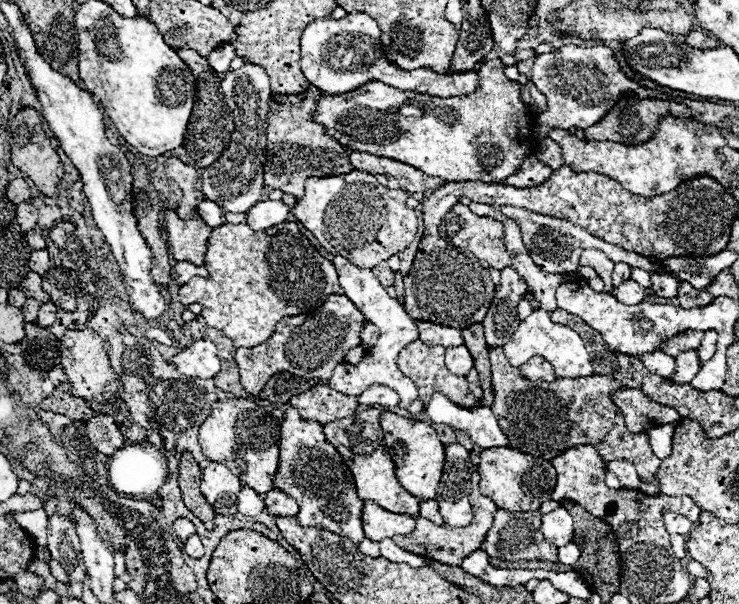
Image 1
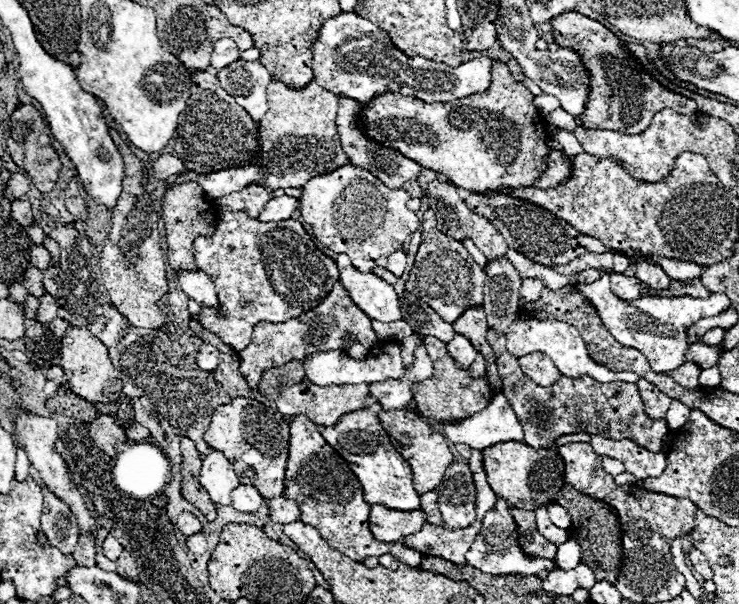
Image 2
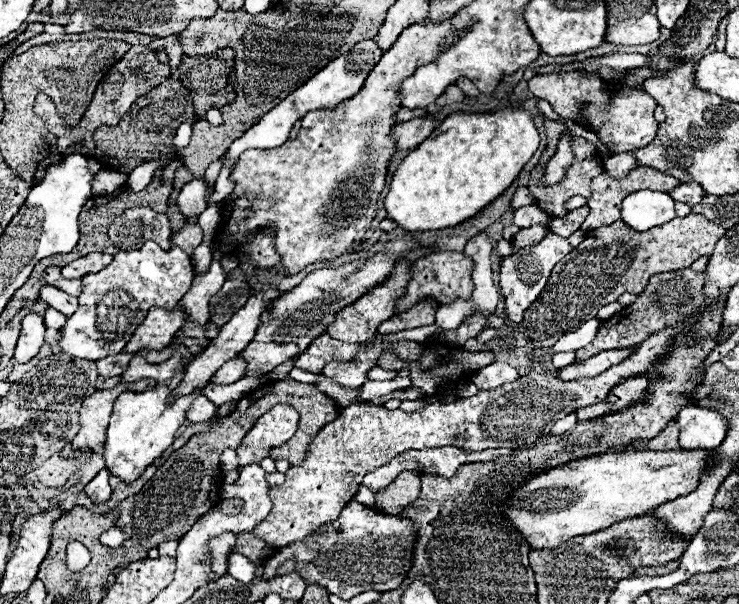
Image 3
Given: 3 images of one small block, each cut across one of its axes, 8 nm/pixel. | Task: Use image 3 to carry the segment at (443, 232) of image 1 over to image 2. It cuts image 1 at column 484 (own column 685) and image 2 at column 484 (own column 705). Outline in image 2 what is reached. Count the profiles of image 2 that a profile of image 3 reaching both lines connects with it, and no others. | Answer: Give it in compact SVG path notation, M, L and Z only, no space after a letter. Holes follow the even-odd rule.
M430 182L428 184L428 194L426 194L426 202L436 210L436 220L438 220L438 228L440 232L444 232L446 236L462 242L464 238L470 238L476 248L488 258L488 260L494 260L494 258L500 258L500 256L506 256L506 242L504 238L500 236L500 232L492 226L492 222L488 222L484 216L478 216L474 214L466 202L458 196L458 190L456 186L452 184L446 184L446 182Z

